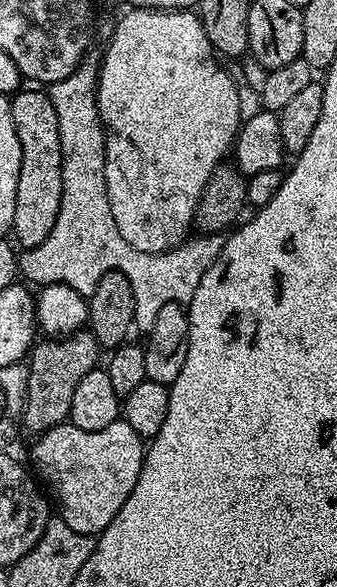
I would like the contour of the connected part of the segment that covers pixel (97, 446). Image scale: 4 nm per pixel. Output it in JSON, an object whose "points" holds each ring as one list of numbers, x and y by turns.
{"points":[[123,418,103,430,79,430,68,422,40,433,33,444,36,475,51,493,59,518,79,534,93,538,123,510,123,502,139,482,139,470,145,461,146,441]]}

